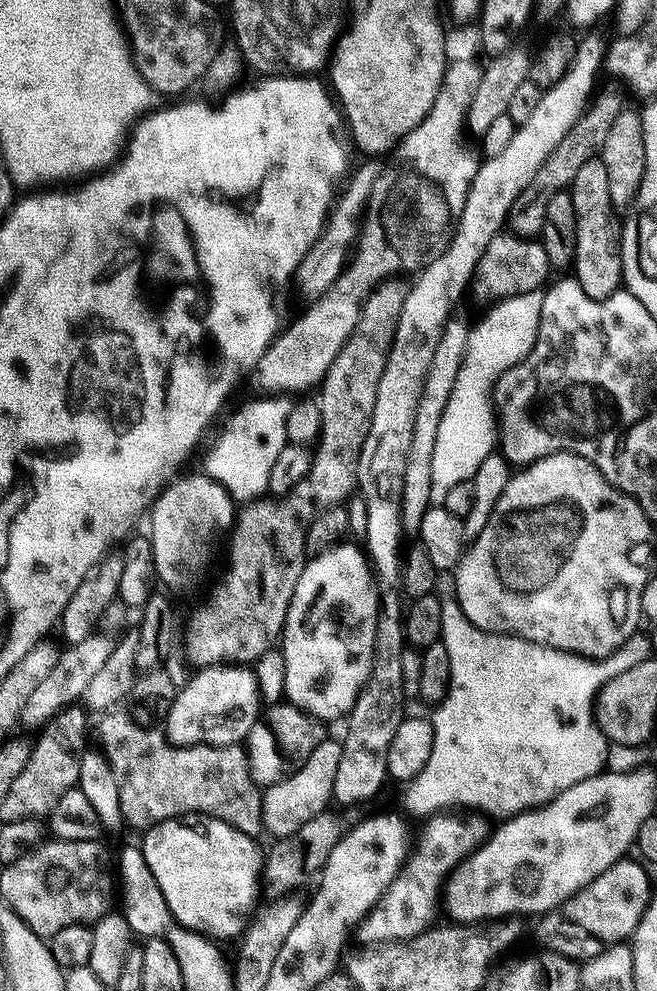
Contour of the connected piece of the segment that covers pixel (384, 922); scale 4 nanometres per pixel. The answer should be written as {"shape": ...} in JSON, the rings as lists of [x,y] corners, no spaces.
{"shape":[[[436,814],[427,821],[424,837],[419,837],[418,847],[411,853],[394,883],[384,892],[384,897],[358,926],[360,944],[376,944],[381,940],[409,940],[428,931],[442,885],[452,869],[468,856],[489,835],[490,824],[483,815],[472,814],[469,820],[459,820],[456,814]]]}

